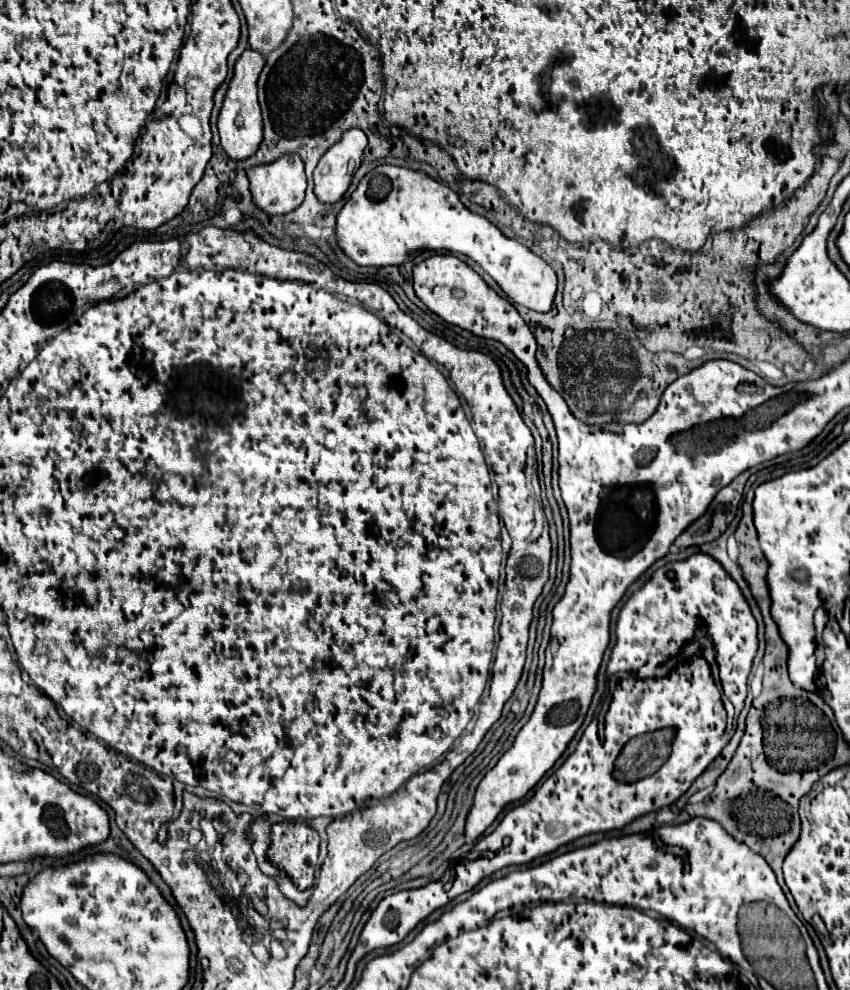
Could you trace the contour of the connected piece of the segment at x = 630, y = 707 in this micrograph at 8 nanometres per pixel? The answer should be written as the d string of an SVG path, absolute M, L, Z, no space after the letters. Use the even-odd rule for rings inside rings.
M700 653L674 667L666 677L624 677L616 685L614 699L604 719L604 739L598 733L598 721L594 718L562 767L556 769L528 801L508 811L498 827L490 835L482 837L472 851L456 863L456 867L448 867L438 881L420 889L408 889L384 897L364 925L358 947L368 953L396 945L432 911L448 905L454 897L472 891L482 877L490 877L494 871L508 865L524 865L582 835L620 829L634 817L668 807L688 791L694 779L720 755L732 735L734 727L726 721L726 709L712 679L710 665ZM664 727L674 727L678 731L672 743L672 753L662 769L634 783L614 779L614 764L622 747L640 733Z

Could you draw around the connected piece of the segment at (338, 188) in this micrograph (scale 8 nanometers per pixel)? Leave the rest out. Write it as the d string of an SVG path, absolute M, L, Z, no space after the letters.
M348 129L318 161L314 169L314 193L320 203L336 203L350 187L352 175L362 163L366 135L362 129Z

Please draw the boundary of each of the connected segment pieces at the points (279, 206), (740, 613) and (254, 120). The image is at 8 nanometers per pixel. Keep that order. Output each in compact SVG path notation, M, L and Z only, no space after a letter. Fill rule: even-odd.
M284 155L274 163L258 165L248 171L250 177L250 191L252 191L252 203L264 211L268 217L274 215L286 215L302 205L304 191L306 191L306 175L304 175L304 163L298 155Z
M694 553L684 561L666 563L638 591L632 593L632 597L624 603L618 615L616 645L612 649L606 669L610 669L610 673L634 671L646 663L666 661L686 643L686 639L692 637L696 629L696 619L702 619L710 625L708 633L716 647L722 689L732 701L736 720L744 707L746 679L752 667L752 659L758 651L758 623L738 583L712 555ZM668 569L676 573L674 581L666 577Z
M246 49L236 63L234 77L224 97L224 105L218 117L218 131L220 131L222 147L232 161L244 161L252 157L262 141L262 115L260 115L260 105L258 105L258 95L256 95L256 81L262 67L264 67L264 57L256 51Z

